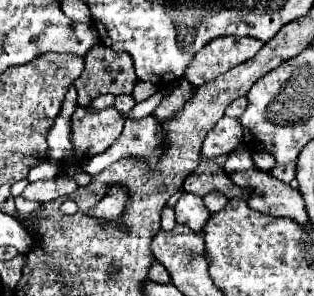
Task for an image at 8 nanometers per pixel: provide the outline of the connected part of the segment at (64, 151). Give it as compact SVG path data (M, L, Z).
M71 84L67 90L67 96L63 100L63 108L55 120L55 124L49 130L47 142L49 142L49 160L69 160L73 158L73 146L71 146L71 114L77 108L77 90Z

